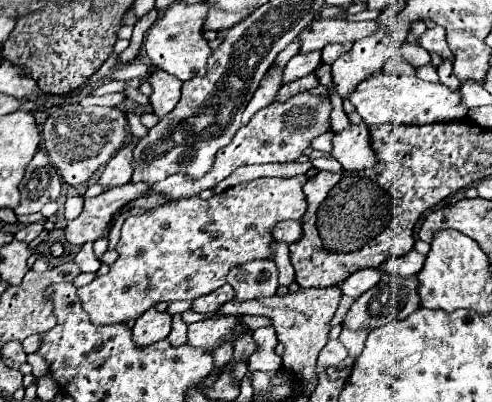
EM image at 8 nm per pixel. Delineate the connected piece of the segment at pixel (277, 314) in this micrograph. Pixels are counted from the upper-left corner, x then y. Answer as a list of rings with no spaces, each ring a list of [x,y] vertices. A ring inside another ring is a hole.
[[[333,286],[329,288],[301,288],[295,294],[273,294],[273,296],[261,296],[257,300],[247,300],[247,302],[239,302],[239,300],[231,300],[227,304],[223,304],[219,308],[219,316],[243,316],[243,314],[253,314],[253,316],[265,316],[271,320],[271,324],[277,330],[277,338],[279,342],[285,346],[283,352],[283,368],[289,370],[291,374],[305,378],[309,382],[317,382],[315,376],[315,364],[317,358],[297,358],[297,356],[305,356],[305,354],[313,354],[319,356],[321,348],[329,342],[329,322],[333,318],[333,314],[339,308],[339,300],[341,300],[341,288]],[[325,294],[331,294],[331,302],[325,302]]]

